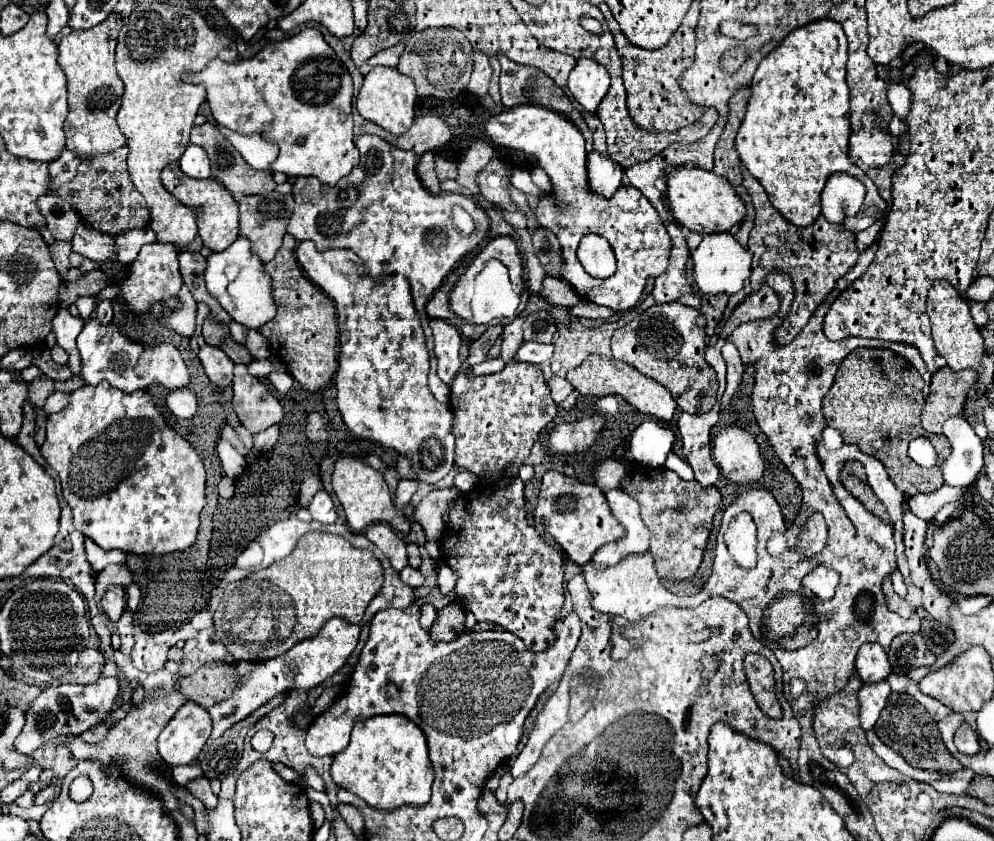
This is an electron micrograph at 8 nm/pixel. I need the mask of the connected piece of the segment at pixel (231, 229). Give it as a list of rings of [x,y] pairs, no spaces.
[[[172,162],[162,170],[162,184],[182,204],[186,204],[190,208],[202,206],[202,212],[198,214],[198,234],[200,234],[206,248],[210,248],[212,252],[226,250],[238,238],[238,202],[232,198],[232,194],[222,184],[218,184],[218,180],[214,180],[214,178],[206,178],[206,180],[188,178],[178,168],[178,162]]]

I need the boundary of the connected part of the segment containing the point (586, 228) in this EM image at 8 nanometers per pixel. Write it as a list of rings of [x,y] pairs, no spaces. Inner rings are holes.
[[[534,104],[508,108],[488,120],[486,132],[494,144],[500,142],[502,146],[518,146],[518,150],[536,156],[538,164],[550,176],[552,192],[546,192],[540,198],[536,206],[536,218],[540,226],[552,230],[560,240],[562,258],[566,264],[562,278],[574,286],[578,296],[584,300],[608,306],[612,310],[634,308],[644,292],[646,280],[658,278],[668,268],[672,252],[666,226],[650,200],[632,186],[620,186],[612,198],[592,192],[588,184],[584,136],[566,116],[554,110]],[[586,234],[600,234],[608,238],[610,246],[614,248],[618,270],[606,280],[596,280],[584,274],[582,264],[576,258],[576,248]]]

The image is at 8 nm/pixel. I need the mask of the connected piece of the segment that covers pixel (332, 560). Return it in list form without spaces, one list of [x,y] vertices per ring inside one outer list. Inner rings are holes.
[[[304,534],[288,558],[246,578],[246,588],[274,588],[274,592],[286,592],[290,604],[294,604],[294,628],[290,628],[290,636],[278,640],[274,648],[262,648],[262,644],[258,644],[258,662],[274,658],[306,638],[314,638],[330,618],[346,618],[352,624],[360,624],[364,610],[380,592],[382,582],[382,566],[368,550],[354,548],[338,534]]]

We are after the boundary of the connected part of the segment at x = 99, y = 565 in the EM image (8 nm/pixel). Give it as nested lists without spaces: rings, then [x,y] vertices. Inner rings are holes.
[[[86,538],[86,556],[96,572],[104,570],[108,564],[124,564],[126,560],[126,554],[122,554],[120,550],[102,550],[90,538]]]

